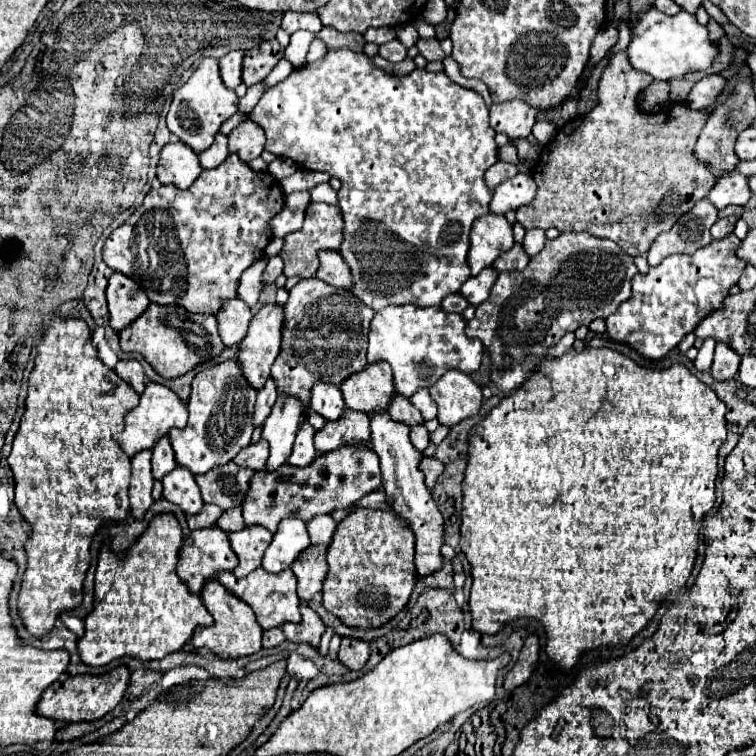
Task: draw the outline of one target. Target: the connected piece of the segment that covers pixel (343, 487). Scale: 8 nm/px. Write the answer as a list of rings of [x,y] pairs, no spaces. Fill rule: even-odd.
[[[359,446],[359,450],[335,450],[335,454],[319,456],[303,470],[283,464],[275,474],[265,470],[255,472],[255,478],[251,478],[251,494],[247,494],[247,502],[243,502],[245,524],[277,532],[283,518],[295,516],[307,522],[317,514],[351,508],[355,500],[381,486],[379,474],[379,458],[367,446]]]

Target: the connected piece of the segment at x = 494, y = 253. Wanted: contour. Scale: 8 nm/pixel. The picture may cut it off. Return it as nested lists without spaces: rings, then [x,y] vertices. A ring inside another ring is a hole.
[[[481,216],[473,226],[471,248],[467,254],[471,276],[477,276],[483,268],[491,266],[513,244],[513,228],[507,226],[507,220],[503,216]]]

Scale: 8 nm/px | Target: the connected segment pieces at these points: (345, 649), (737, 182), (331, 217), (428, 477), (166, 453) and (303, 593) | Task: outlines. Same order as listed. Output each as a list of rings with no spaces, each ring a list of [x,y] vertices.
[[[343,638],[341,648],[337,654],[339,662],[347,666],[349,670],[361,670],[369,658],[369,644],[363,640],[353,640],[353,638]]]
[[[737,170],[727,174],[727,178],[723,178],[723,182],[717,182],[711,190],[711,202],[723,210],[731,204],[735,206],[745,206],[751,198],[751,190],[749,190],[749,184],[747,184],[747,176],[739,174]]]
[[[311,202],[307,206],[307,210],[305,210],[303,228],[299,232],[291,232],[285,238],[285,244],[283,244],[283,250],[281,250],[281,258],[283,258],[283,264],[285,264],[283,274],[287,278],[291,278],[291,276],[313,278],[317,268],[319,268],[317,254],[321,250],[339,252],[341,240],[343,240],[343,216],[341,216],[341,210],[337,206],[331,206],[331,204],[315,204],[315,202]]]
[[[423,458],[421,464],[419,464],[419,470],[425,474],[425,484],[429,486],[429,490],[435,486],[437,478],[441,476],[443,472],[443,464],[437,460],[437,458]]]
[[[163,438],[153,450],[153,478],[163,480],[175,468],[175,454],[171,454],[169,438]]]
[[[311,544],[295,560],[291,570],[297,576],[297,592],[303,602],[309,602],[315,594],[321,592],[327,578],[327,546]]]

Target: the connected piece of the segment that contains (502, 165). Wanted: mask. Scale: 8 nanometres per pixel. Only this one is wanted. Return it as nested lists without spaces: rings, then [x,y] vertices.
[[[497,162],[493,164],[487,172],[485,172],[485,182],[489,188],[497,188],[503,180],[513,178],[515,174],[519,174],[517,164],[509,164],[509,162]]]

